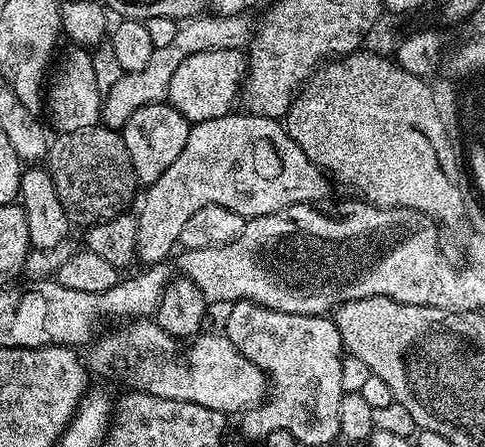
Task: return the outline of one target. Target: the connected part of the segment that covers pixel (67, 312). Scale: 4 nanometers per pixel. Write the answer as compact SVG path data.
M162 262L142 267L138 276L118 279L111 290L99 294L87 294L83 290L67 290L55 278L45 278L29 286L29 294L39 294L45 300L45 324L43 334L47 334L45 345L60 344L62 346L88 345L98 335L97 327L109 320L125 320L121 322L140 322L146 318L156 317L157 308L161 304L161 295L169 285L171 273L168 263Z

